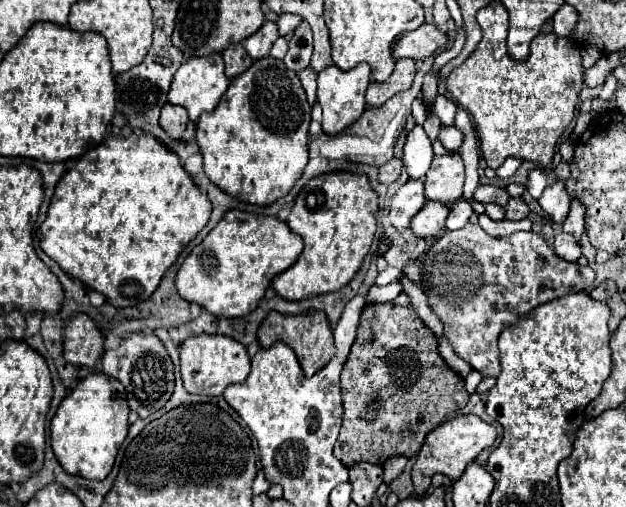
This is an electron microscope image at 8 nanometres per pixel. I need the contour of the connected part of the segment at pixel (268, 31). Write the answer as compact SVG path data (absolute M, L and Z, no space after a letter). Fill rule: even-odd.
M265 21L263 27L257 33L253 33L251 37L247 37L243 41L243 45L245 45L245 51L251 55L251 59L257 61L257 59L263 59L263 57L269 55L269 51L273 47L273 43L277 41L277 37L279 37L277 25L271 23L271 21Z

